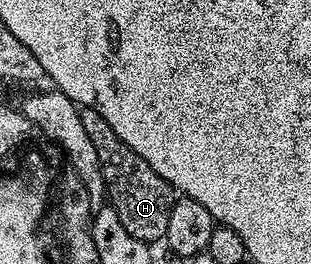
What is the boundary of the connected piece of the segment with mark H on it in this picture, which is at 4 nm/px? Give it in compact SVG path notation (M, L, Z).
M94 107L81 108L80 122L84 124L92 146L96 148L96 157L100 157L100 173L106 186L105 198L109 206L116 209L120 225L124 225L132 237L144 244L154 245L165 240L168 216L172 213L176 198L174 188L164 181L164 177L160 177L160 173L156 173L156 169L152 169L152 165L148 165L148 161L144 161L144 157L132 153L132 149L128 149L128 145L116 137L112 125L108 125L108 121L104 121L104 117L100 117Z

